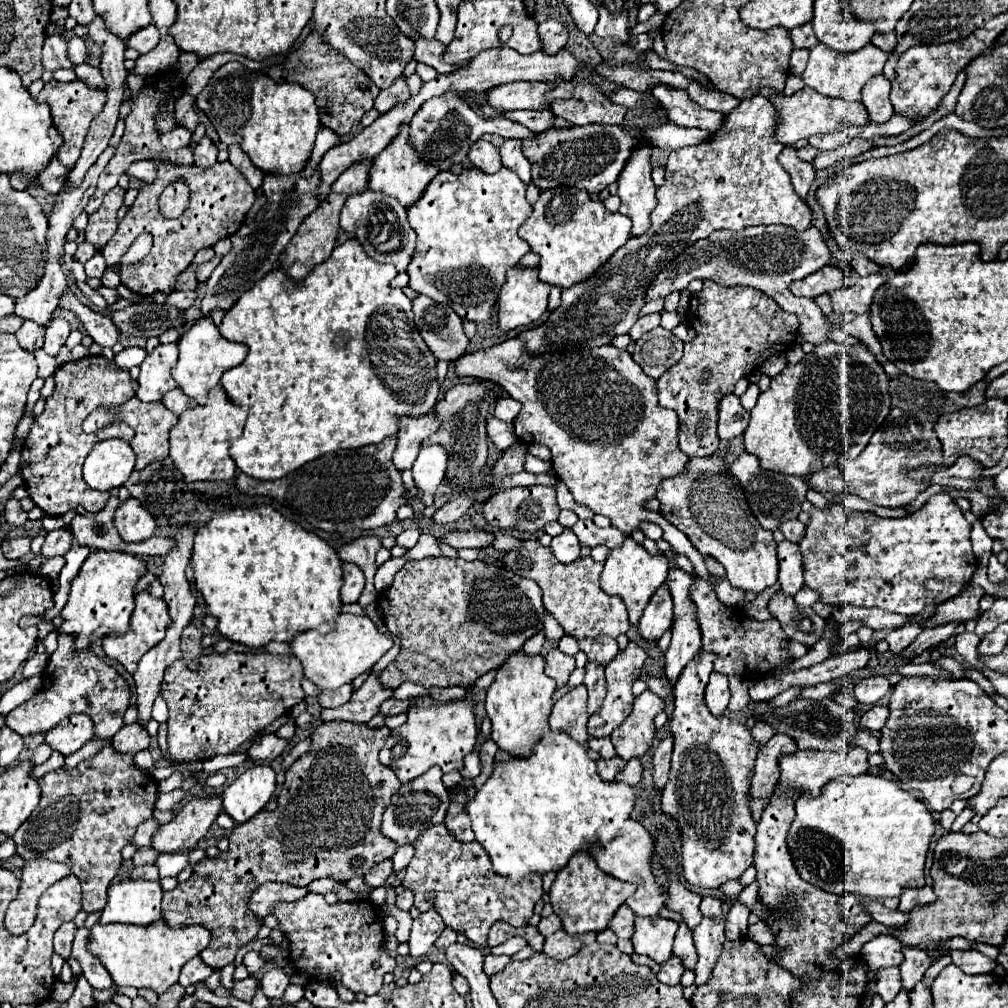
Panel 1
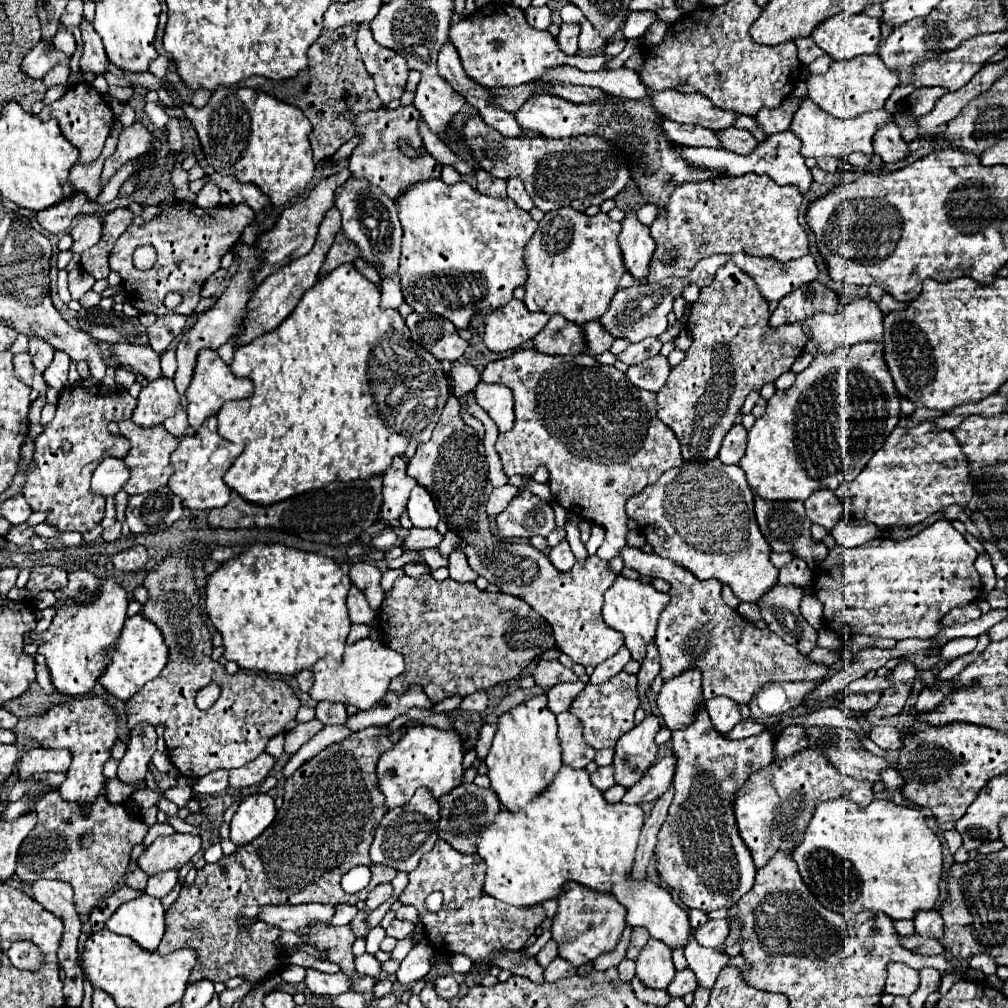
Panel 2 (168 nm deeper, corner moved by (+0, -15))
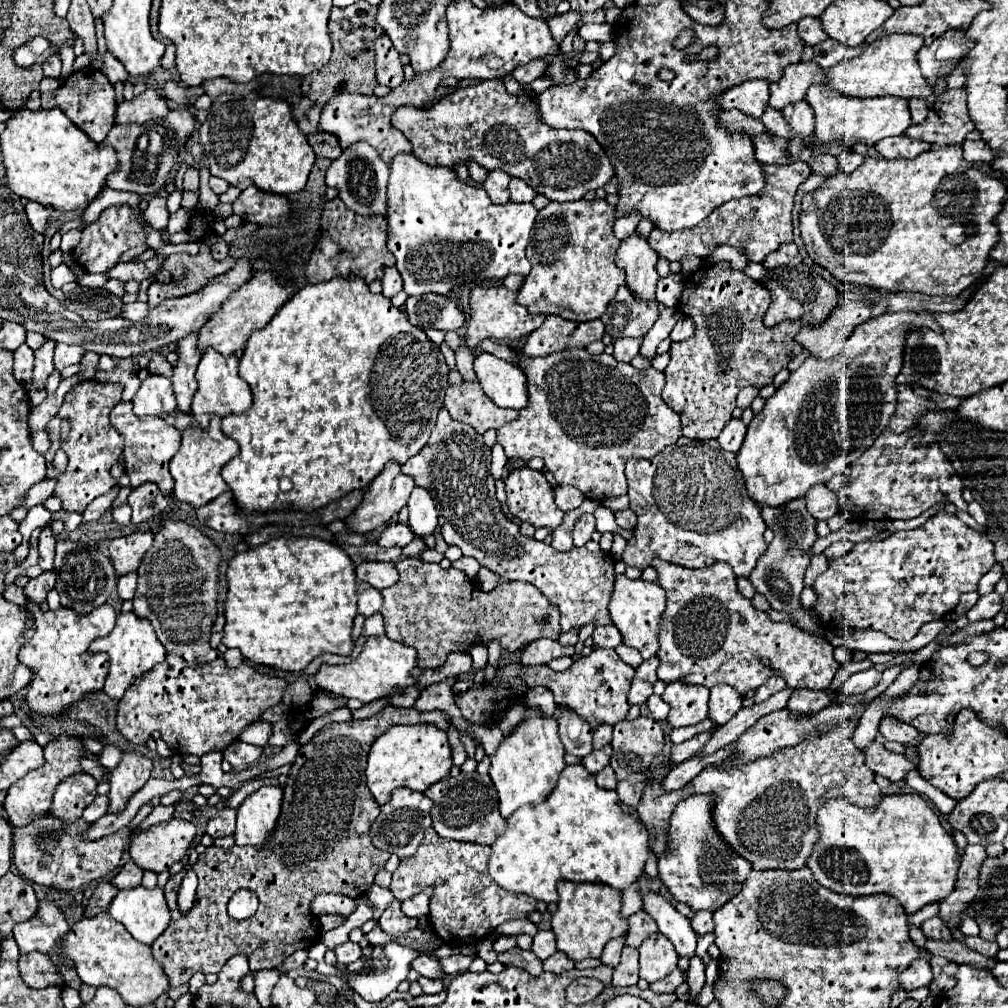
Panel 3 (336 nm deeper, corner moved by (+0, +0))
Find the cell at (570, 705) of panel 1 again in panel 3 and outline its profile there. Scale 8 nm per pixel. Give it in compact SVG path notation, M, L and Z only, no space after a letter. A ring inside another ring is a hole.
M558 706L554 718L560 724L560 740L564 750L578 758L588 756L592 752L592 728L578 718L572 708L566 706Z

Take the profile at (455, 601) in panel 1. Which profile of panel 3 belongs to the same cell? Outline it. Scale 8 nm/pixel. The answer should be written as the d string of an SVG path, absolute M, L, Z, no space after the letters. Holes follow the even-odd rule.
M404 558L396 564L396 570L400 574L398 582L380 592L384 598L380 614L384 616L386 636L414 646L418 650L418 666L422 668L440 668L446 662L448 654L468 654L474 644L488 646L490 640L498 640L502 650L516 654L538 638L558 640L562 632L558 610L546 600L546 596L536 586L530 586L528 582L502 582L492 592L484 592L478 588L474 580L468 580L468 576L462 570L444 570L440 564L428 564L420 558Z

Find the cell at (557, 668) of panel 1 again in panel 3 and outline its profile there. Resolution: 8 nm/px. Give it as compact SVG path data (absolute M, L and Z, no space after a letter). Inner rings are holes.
M540 638L540 640L534 640L522 652L522 664L524 666L540 666L540 664L548 664L550 660L560 658L560 656L574 656L574 646L560 646L554 640Z

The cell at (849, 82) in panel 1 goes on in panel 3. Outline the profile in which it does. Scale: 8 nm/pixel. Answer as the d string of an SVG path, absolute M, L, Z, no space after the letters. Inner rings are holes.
M890 34L880 40L874 40L862 50L862 56L854 60L842 60L832 68L824 70L826 86L836 88L836 92L854 98L868 98L868 96L902 96L902 98L928 98L932 94L930 84L920 74L916 52L922 46L920 36L912 34Z

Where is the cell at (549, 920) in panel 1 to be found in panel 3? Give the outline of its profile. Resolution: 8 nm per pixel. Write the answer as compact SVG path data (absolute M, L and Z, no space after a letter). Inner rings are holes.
M540 930L540 932L534 936L532 952L534 952L540 960L546 960L548 956L552 956L552 954L556 952L554 932L552 932L552 930Z

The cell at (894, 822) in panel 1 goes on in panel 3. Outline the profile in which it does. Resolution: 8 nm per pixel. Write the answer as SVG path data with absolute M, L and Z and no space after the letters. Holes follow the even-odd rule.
M918 794L882 796L874 808L858 808L848 800L826 800L816 816L818 842L806 866L832 892L894 896L908 914L946 898L960 866L954 838L942 828L934 810Z

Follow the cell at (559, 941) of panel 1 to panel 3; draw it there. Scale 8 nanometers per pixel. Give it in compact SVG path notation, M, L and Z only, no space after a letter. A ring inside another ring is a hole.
M554 952L554 956L550 956L550 958L544 960L544 970L546 972L560 974L560 972L572 970L572 968L574 968L574 962L564 952Z

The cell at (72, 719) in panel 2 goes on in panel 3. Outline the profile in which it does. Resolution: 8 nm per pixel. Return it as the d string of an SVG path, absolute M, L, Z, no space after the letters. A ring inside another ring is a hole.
M80 772L80 776L70 776L58 784L50 812L54 812L64 822L74 822L82 816L84 808L96 798L96 778Z

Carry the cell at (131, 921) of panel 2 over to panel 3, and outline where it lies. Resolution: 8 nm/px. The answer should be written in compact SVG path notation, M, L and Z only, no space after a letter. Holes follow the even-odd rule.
M160 888L120 890L112 900L108 914L122 922L126 930L142 944L152 944L170 924L170 912Z

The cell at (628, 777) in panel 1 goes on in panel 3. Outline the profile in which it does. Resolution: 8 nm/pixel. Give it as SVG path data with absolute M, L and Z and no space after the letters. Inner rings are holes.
M606 766L602 772L596 774L596 784L600 788L606 788L606 790L614 790L616 788L616 776L614 776L614 770L610 766Z

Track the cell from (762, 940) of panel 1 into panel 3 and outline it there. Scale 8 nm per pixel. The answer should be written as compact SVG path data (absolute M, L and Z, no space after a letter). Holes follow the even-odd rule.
M692 956L690 958L690 968L688 968L688 978L686 978L686 982L690 984L690 994L698 994L700 990L702 990L702 986L704 986L704 962L702 962L702 958L698 958L698 956Z

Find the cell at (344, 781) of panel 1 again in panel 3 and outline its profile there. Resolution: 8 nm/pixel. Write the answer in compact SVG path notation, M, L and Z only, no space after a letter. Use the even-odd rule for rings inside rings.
M388 704L372 718L334 722L324 726L320 732L314 734L314 738L308 744L304 744L298 750L298 756L290 768L284 786L284 802L278 818L278 828L274 828L274 836L270 836L270 844L266 844L266 848L234 846L224 850L220 846L208 846L206 852L198 856L198 862L190 866L198 876L198 890L194 906L188 912L182 912L178 908L178 890L186 874L186 868L170 876L168 884L164 886L164 894L172 914L172 922L152 944L152 954L170 976L170 986L188 984L194 972L204 972L204 974L220 972L226 960L236 954L244 954L248 958L250 970L276 968L292 952L300 948L310 948L320 940L320 922L316 916L308 912L308 904L314 896L332 892L332 894L346 894L350 898L358 898L366 894L366 890L374 882L376 872L384 870L384 864L390 858L390 854L378 850L368 836L372 822L380 814L380 806L374 800L374 796L370 796L370 790L366 786L366 758L374 740L382 736L382 732L386 732L392 724L416 724L416 722L436 724L438 728L446 730L450 718L446 712L440 710L420 712L414 708L396 708ZM240 888L254 892L260 900L256 914L248 920L234 920L226 912L230 896Z

